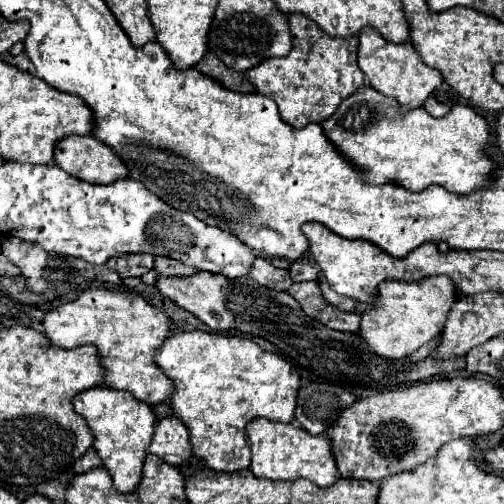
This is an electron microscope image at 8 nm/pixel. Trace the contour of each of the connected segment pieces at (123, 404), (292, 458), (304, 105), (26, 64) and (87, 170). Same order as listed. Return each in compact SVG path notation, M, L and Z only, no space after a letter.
M95 386L91 390L81 392L77 398L73 398L73 406L75 412L87 420L95 436L93 448L101 456L103 466L113 476L115 488L119 492L135 492L143 478L143 464L157 422L151 406L137 400L131 392L115 390L109 386Z
M257 418L247 424L247 442L251 446L251 472L257 478L269 480L297 480L307 478L317 486L329 486L337 482L339 472L333 458L333 442L327 436L313 436L303 428L293 424L271 422L267 418Z
M303 14L289 16L289 28L293 36L293 50L285 58L269 58L259 66L247 70L247 80L255 84L257 92L277 102L281 118L293 128L305 128L311 122L321 122L331 116L345 96L357 92L365 84L365 74L357 64L357 38L331 38L311 18Z
M21 52L19 56L11 56L11 54L5 54L5 60L9 62L9 64L15 64L19 70L23 70L23 72L29 72L29 74L35 74L35 68L33 68L33 62L29 60L29 56L27 56L27 52Z
M67 136L55 148L55 164L89 184L111 184L129 176L125 162L95 136Z

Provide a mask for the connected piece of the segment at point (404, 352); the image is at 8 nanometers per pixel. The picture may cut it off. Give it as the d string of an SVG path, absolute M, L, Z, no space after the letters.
M429 276L423 282L383 280L379 284L379 300L363 312L359 334L369 348L385 358L403 358L429 344L439 336L451 306L459 300L457 286L449 276Z

